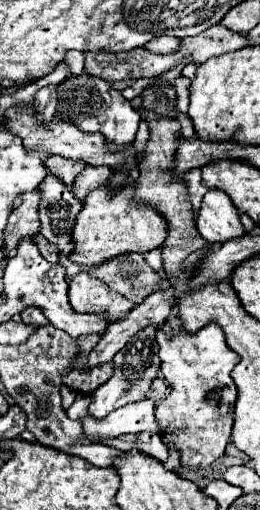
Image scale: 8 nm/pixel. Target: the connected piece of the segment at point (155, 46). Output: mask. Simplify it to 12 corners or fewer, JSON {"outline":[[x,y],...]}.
{"outline":[[154,37],[144,45],[152,53],[172,53],[180,49],[180,39]]}

